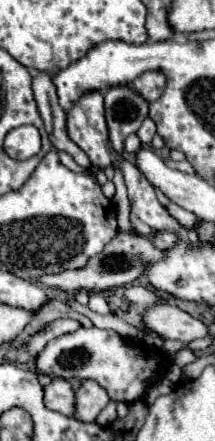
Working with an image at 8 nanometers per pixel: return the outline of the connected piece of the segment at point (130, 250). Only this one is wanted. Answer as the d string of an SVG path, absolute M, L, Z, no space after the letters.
M118 233L112 239L112 243L108 243L108 247L104 247L104 251L100 255L96 255L88 261L88 267L84 267L80 271L64 271L60 275L44 275L38 281L46 287L58 287L66 293L76 293L80 289L84 289L84 291L110 291L110 289L130 285L132 281L142 277L142 271L148 263L156 263L160 259L164 259L164 253L160 249L156 249L150 239L130 237L126 233Z

